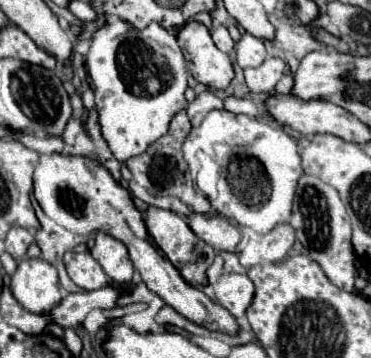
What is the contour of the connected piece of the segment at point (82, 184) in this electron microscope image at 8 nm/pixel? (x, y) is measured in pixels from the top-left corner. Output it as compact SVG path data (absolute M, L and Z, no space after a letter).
M63 153L41 155L33 175L33 195L41 205L43 213L61 227L77 235L103 231L123 241L145 285L189 321L197 325L205 325L209 331L221 331L227 335L235 335L239 331L235 317L227 309L211 301L199 287L191 287L189 283L183 283L179 269L175 269L173 263L159 251L159 247L155 247L155 241L151 239L143 223L143 213L135 207L131 193L121 183L117 183L113 175L95 157L79 157L79 155L63 155Z

